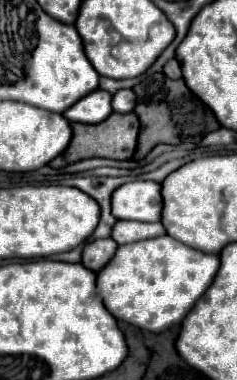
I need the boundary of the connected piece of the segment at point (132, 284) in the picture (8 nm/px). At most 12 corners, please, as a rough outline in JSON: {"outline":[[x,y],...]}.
{"outline":[[163,235],[97,271],[107,311],[161,333],[207,291],[219,257]]}

